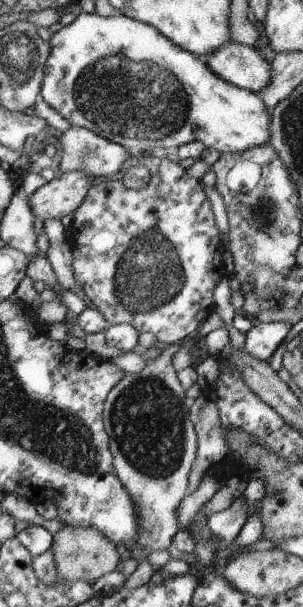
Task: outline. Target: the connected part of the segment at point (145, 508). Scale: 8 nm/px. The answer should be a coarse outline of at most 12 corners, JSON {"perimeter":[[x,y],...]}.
{"perimeter":[[177,344],[109,390],[102,422],[138,516],[166,550],[196,456]]}

